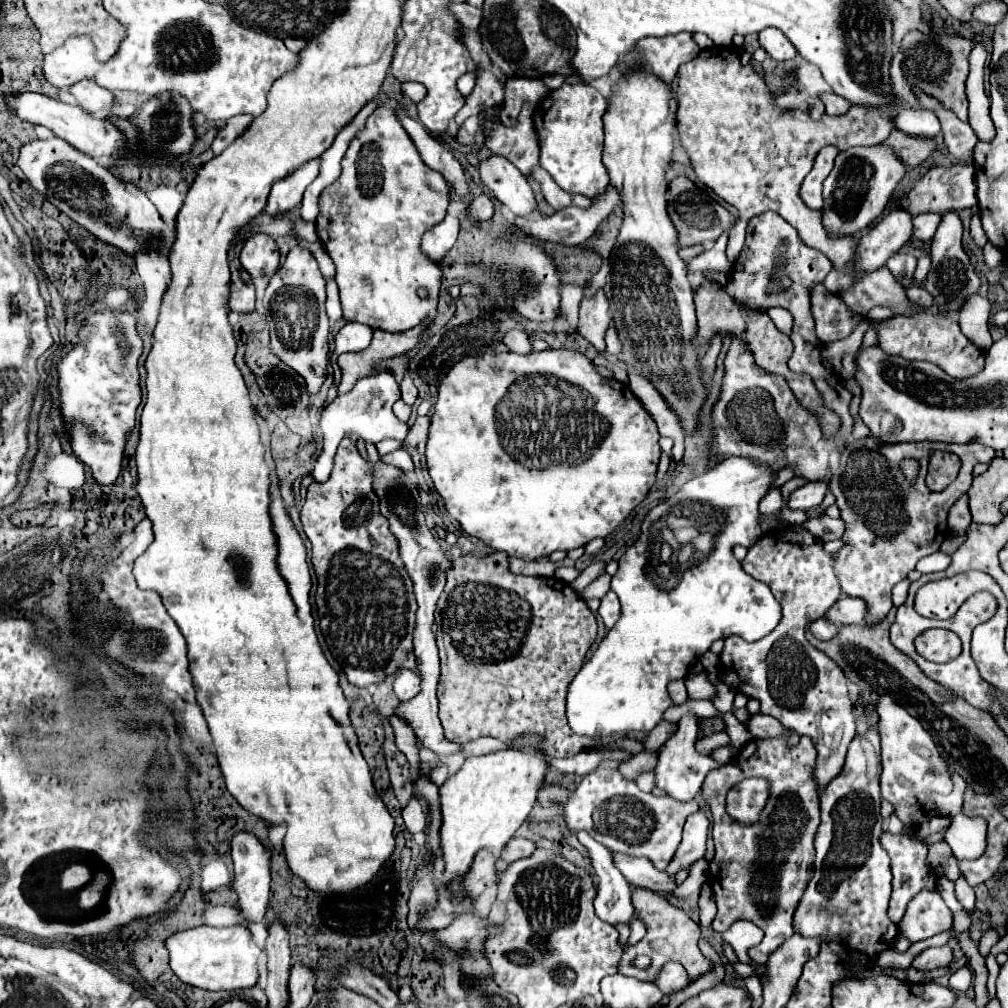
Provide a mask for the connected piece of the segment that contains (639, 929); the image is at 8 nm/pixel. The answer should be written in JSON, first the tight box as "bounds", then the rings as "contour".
{"bounds":[626,921,646,947],"contour":[[[632,921],[630,923],[630,937],[628,937],[628,941],[626,941],[626,947],[630,947],[630,945],[636,945],[642,937],[644,937],[644,933],[646,933],[646,929],[644,929],[644,923],[642,921]]]}

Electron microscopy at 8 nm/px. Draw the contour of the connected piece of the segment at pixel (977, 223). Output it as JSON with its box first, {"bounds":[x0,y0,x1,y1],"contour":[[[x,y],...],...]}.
{"bounds":[970,213,988,248],"contour":[[[979,213],[974,214],[971,218],[970,234],[974,243],[980,248],[983,248],[984,245],[988,242],[985,232],[982,228]]]}

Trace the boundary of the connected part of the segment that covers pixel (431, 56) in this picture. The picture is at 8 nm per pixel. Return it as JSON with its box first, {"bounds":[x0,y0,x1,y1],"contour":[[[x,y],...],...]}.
{"bounds":[390,1,468,133],"contour":[[[442,1],[440,17],[404,17],[402,29],[406,39],[396,47],[396,55],[390,65],[390,73],[398,81],[420,81],[426,85],[428,95],[418,103],[418,115],[422,125],[432,133],[442,133],[448,123],[464,105],[462,93],[456,89],[456,79],[468,71],[468,53],[462,43],[462,25],[450,13],[448,5],[454,1]]]}

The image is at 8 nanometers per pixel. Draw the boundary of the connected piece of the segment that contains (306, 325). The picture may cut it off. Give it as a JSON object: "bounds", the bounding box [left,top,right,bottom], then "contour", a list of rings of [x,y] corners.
{"bounds":[262,245,330,395],"contour":[[[300,245],[292,247],[284,265],[272,277],[264,293],[262,305],[266,309],[266,321],[270,327],[272,353],[304,377],[310,395],[320,391],[328,375],[330,321],[324,309],[324,301],[326,301],[326,281],[318,269],[314,255],[306,247]]]}

